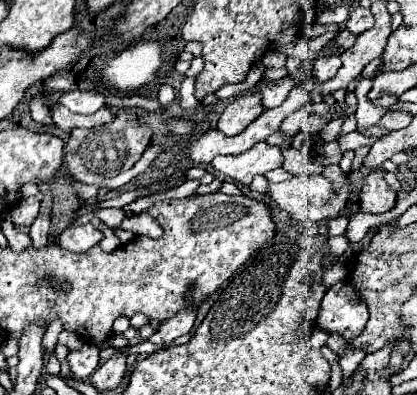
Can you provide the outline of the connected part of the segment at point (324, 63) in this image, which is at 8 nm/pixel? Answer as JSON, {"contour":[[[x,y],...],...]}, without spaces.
{"contour":[[[321,55],[313,65],[313,75],[317,81],[327,81],[333,79],[333,75],[337,75],[339,67],[341,67],[339,55]]]}

